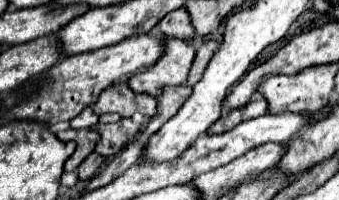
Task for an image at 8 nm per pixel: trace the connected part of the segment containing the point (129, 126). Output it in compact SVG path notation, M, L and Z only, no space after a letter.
M121 119L117 123L109 123L109 125L101 125L97 123L95 129L99 131L99 141L95 145L95 151L103 157L111 157L117 155L125 145L129 145L135 135L139 133L139 125L135 125L131 119Z

